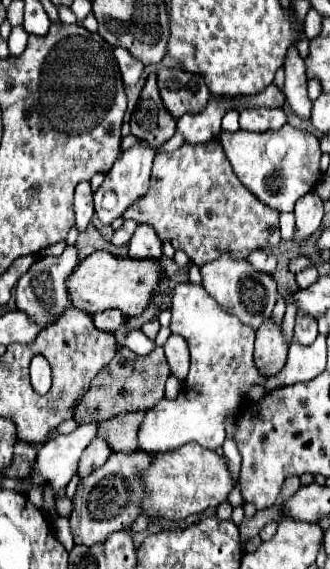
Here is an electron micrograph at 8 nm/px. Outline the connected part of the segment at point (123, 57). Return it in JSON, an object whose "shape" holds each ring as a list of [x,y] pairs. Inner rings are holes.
{"shape":[[[115,47],[113,53],[115,53],[115,57],[117,57],[117,63],[119,63],[119,69],[121,69],[121,75],[123,75],[123,83],[125,83],[127,87],[137,85],[137,81],[141,79],[141,73],[143,73],[143,69],[145,69],[145,65],[143,65],[139,59],[135,59],[127,49]]]}

